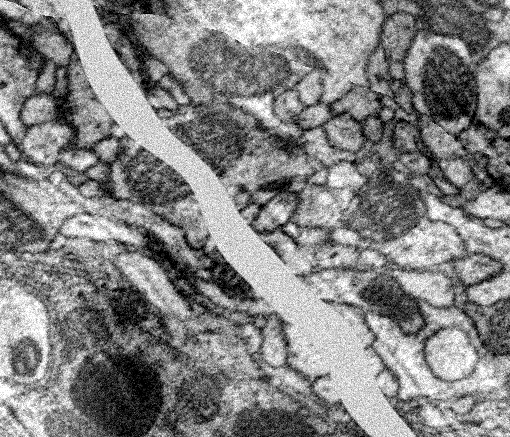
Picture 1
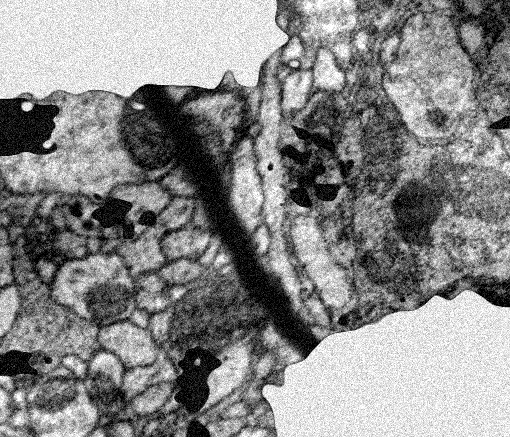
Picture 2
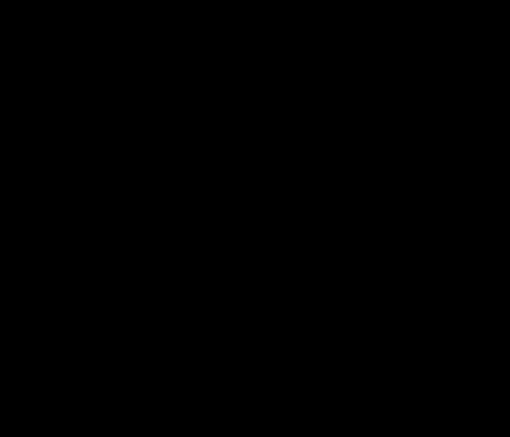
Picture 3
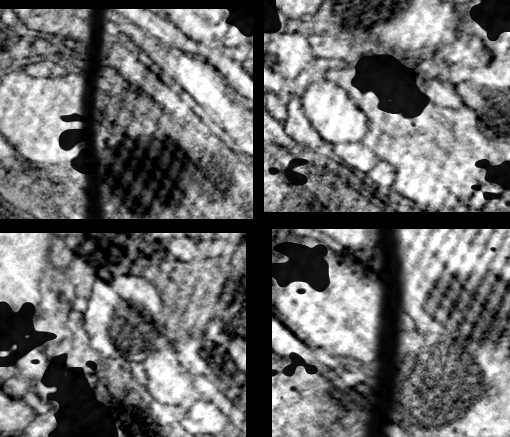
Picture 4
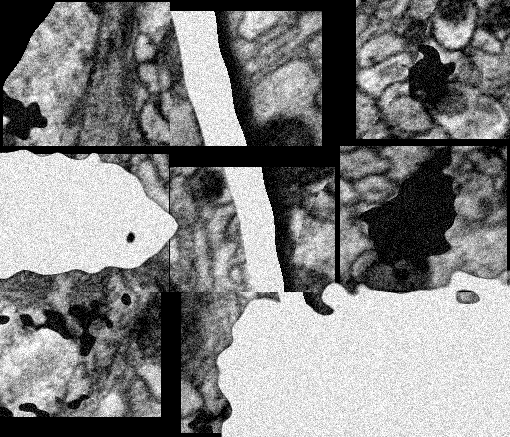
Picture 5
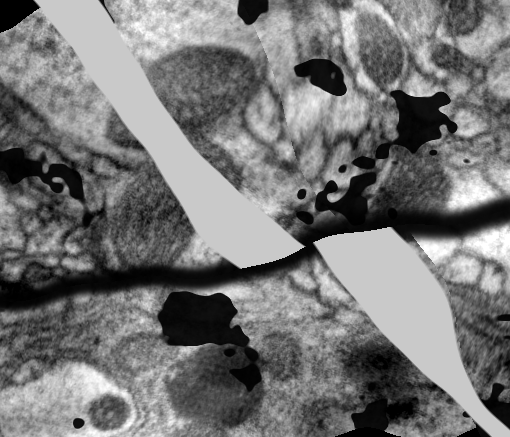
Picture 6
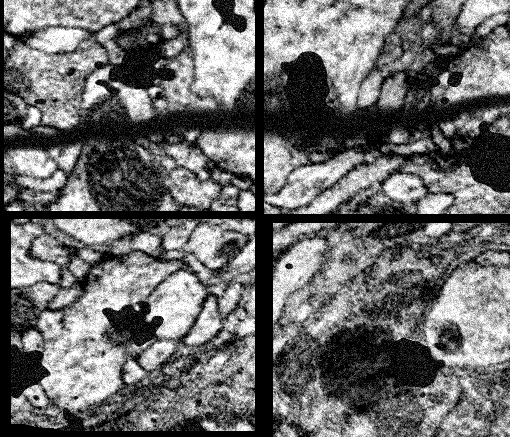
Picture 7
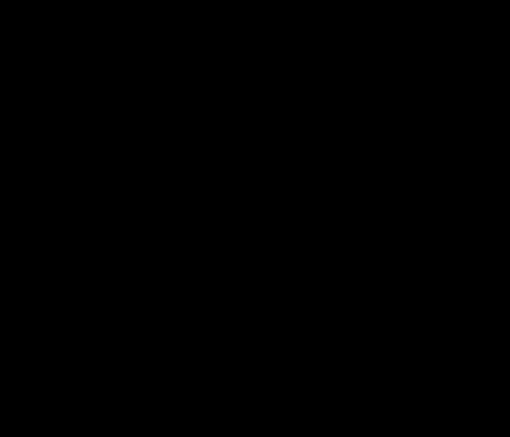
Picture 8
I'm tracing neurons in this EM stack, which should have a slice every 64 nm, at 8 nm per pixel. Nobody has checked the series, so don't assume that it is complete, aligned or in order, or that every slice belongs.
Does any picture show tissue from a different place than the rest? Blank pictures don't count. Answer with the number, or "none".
none

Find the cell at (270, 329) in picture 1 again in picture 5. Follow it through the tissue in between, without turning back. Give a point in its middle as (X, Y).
(153, 126)

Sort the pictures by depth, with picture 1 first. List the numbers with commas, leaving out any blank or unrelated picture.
1, 6, 4, 7, 2, 5

